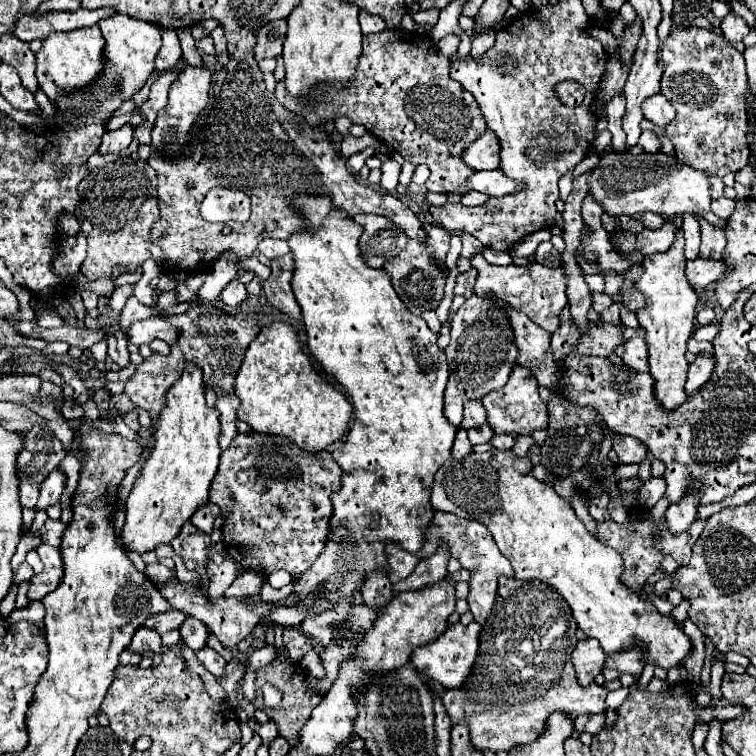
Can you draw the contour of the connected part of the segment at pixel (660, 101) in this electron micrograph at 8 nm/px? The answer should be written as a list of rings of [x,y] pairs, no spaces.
[[[654,94],[648,100],[644,100],[642,112],[644,112],[644,118],[648,118],[650,122],[654,122],[662,128],[674,118],[674,108],[662,94]]]

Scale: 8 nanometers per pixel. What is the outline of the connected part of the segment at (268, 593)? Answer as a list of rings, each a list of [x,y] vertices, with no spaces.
[[[265,580],[260,593],[261,600],[268,603],[274,603],[286,598],[292,593],[294,582],[295,581],[292,581],[290,584],[282,587],[281,589],[275,589],[270,586],[268,580]]]

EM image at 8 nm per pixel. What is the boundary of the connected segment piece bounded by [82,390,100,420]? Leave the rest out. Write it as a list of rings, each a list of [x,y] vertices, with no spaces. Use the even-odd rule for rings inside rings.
[[[90,390],[90,400],[82,404],[82,410],[84,410],[84,418],[82,420],[100,420],[100,412],[98,412],[98,406],[92,400],[92,396],[94,396],[94,390]]]

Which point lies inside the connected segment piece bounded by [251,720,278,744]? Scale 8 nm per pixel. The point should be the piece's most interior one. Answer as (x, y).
(268, 731)

